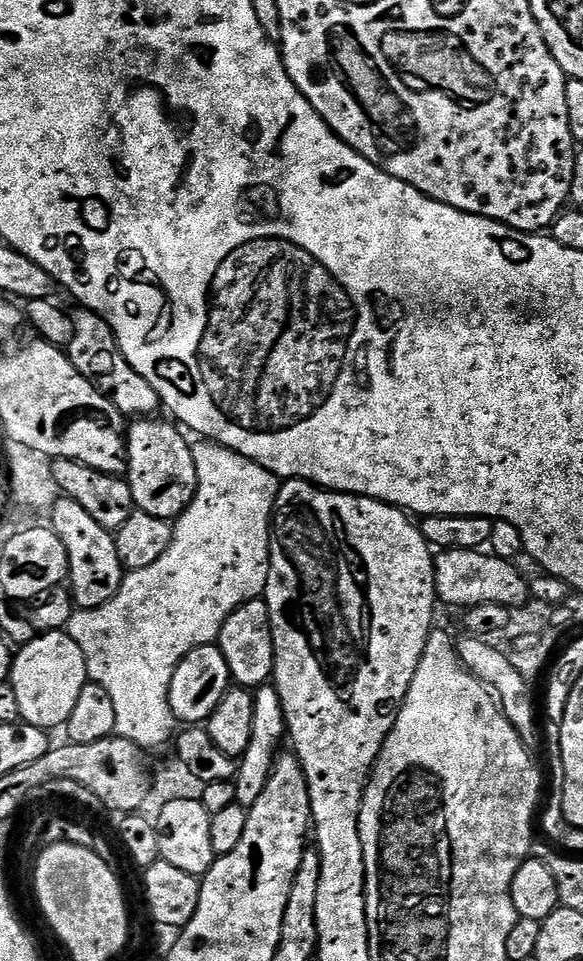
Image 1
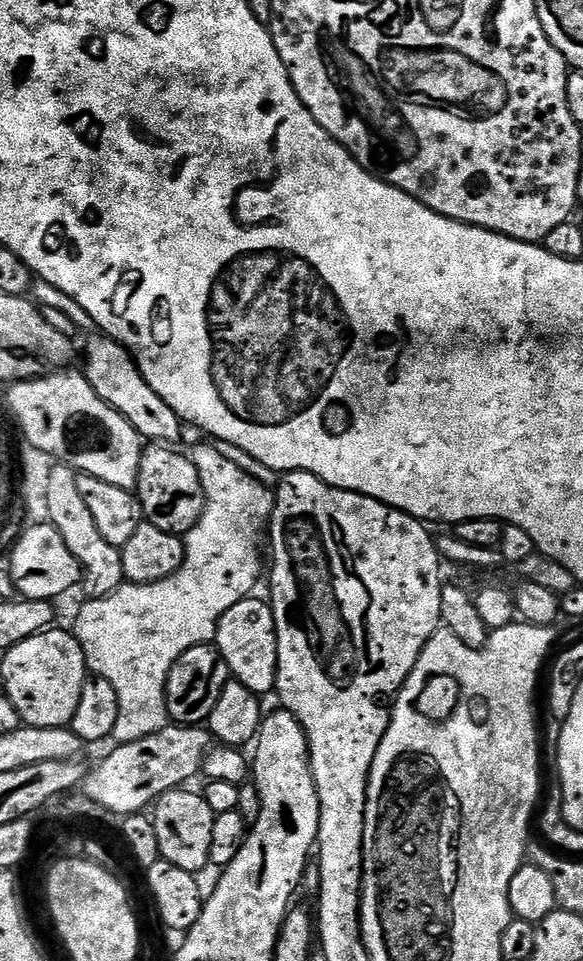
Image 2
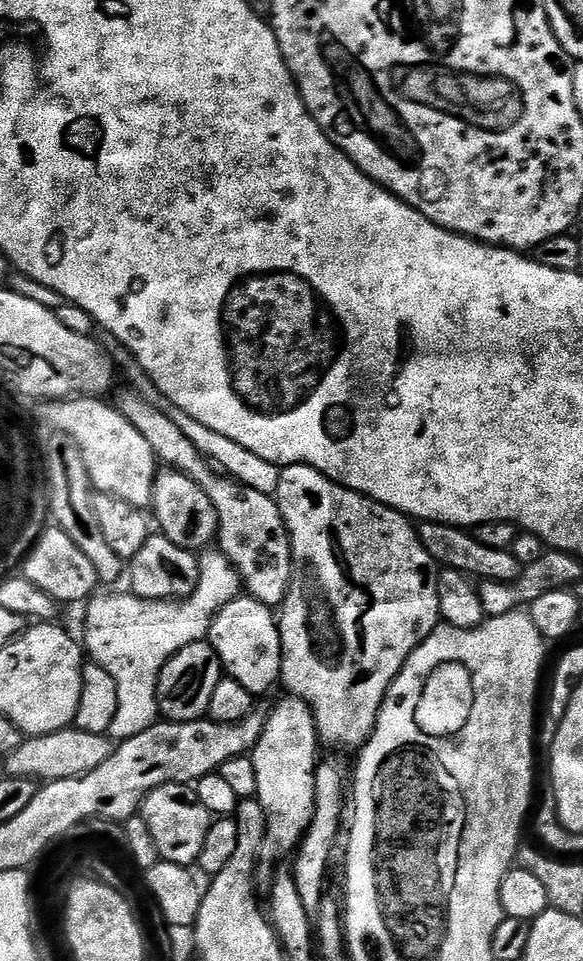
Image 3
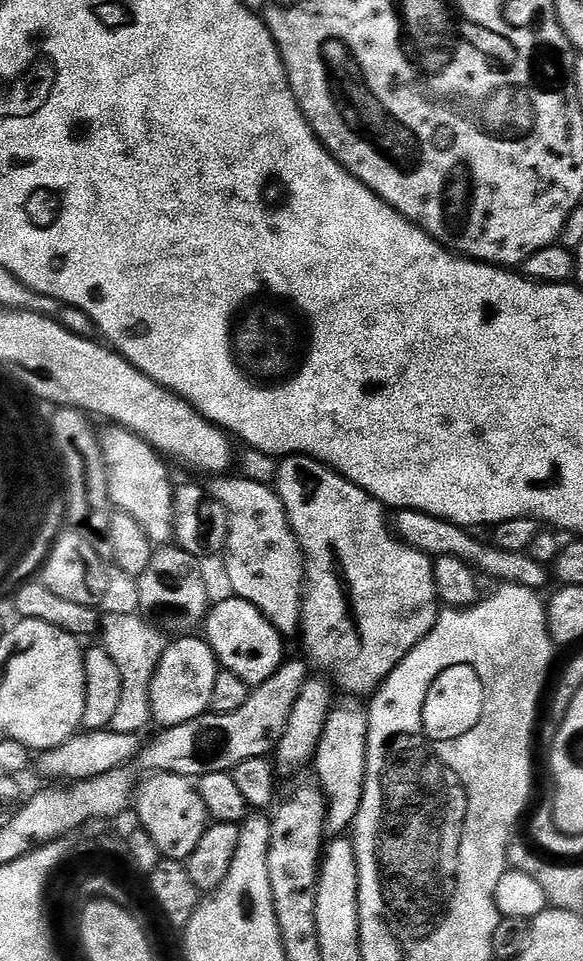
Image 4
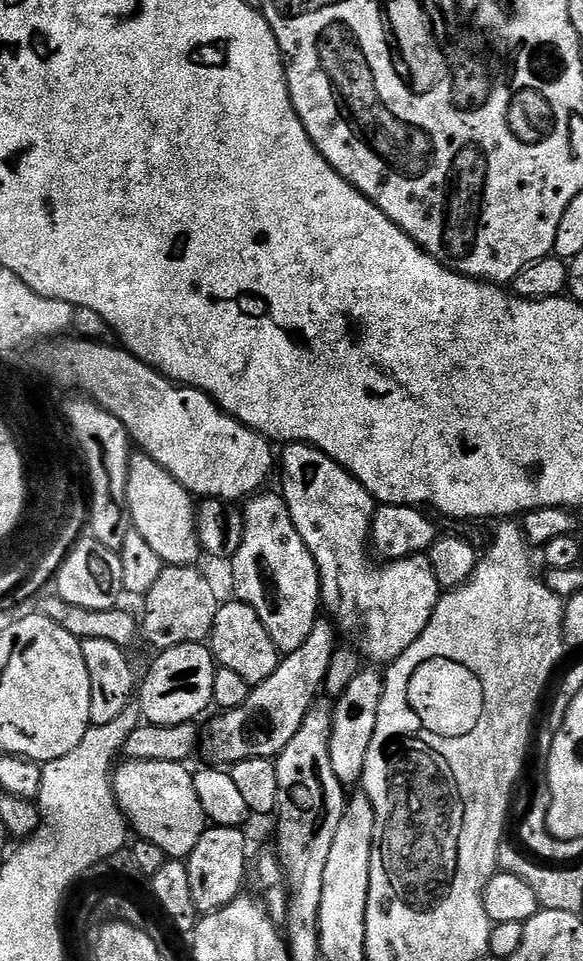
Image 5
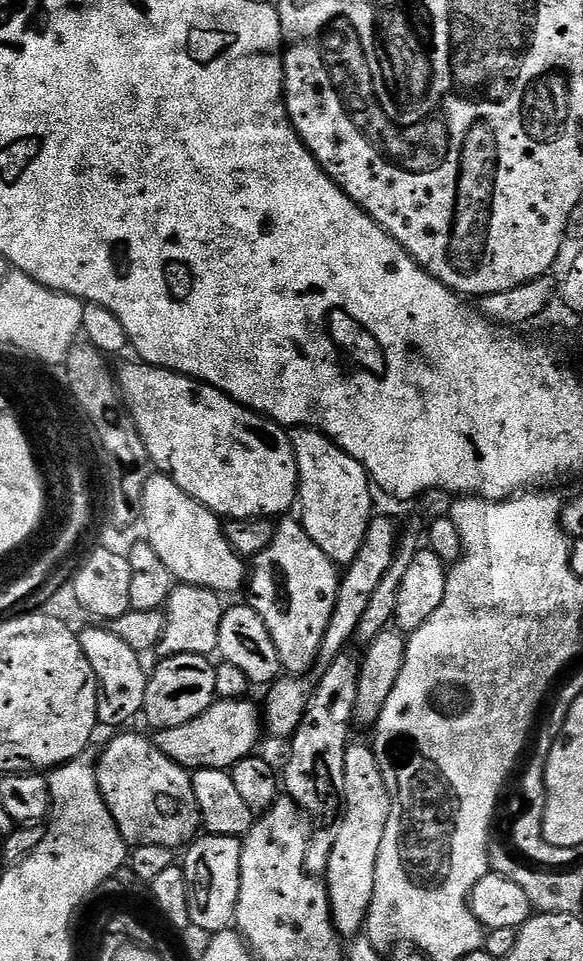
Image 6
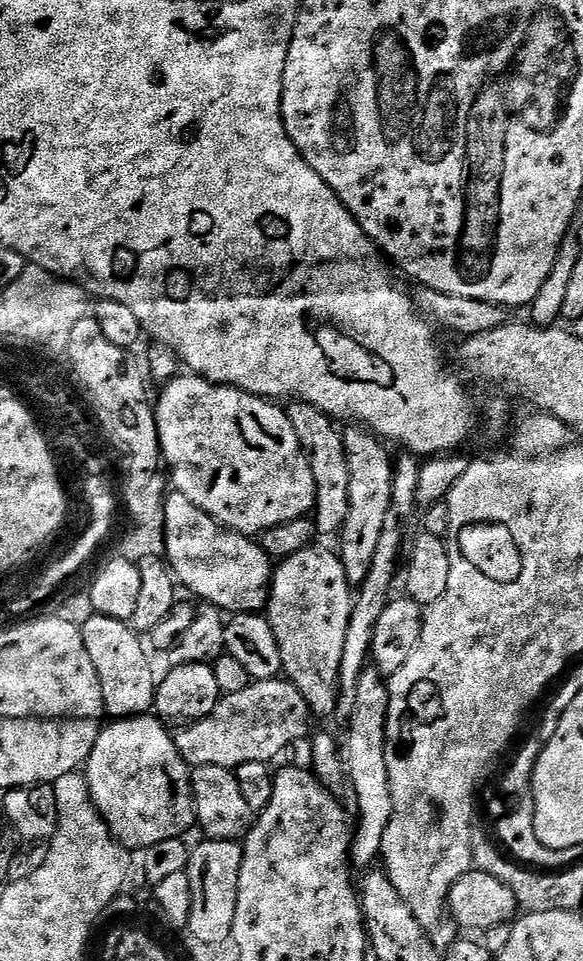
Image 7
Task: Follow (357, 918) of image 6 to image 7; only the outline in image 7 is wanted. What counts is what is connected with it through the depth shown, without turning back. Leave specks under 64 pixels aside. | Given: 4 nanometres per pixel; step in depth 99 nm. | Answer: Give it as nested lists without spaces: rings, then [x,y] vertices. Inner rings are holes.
[[[367,666],[358,678],[358,690],[352,699],[348,720],[348,748],[346,744],[346,776],[350,781],[350,792],[356,795],[356,808],[360,811],[360,825],[355,825],[350,849],[350,860],[363,870],[373,867],[380,856],[382,838],[386,834],[386,826],[392,817],[392,795],[390,794],[390,770],[386,766],[386,726],[388,725],[388,711],[390,710],[390,694],[388,680],[375,666]]]

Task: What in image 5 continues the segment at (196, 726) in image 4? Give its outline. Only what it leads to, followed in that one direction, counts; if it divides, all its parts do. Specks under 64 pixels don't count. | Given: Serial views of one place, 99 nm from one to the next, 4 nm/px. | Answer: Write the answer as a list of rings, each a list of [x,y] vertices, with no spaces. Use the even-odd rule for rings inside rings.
[[[331,619],[317,620],[314,630],[310,630],[310,638],[306,638],[298,650],[287,653],[274,674],[253,687],[242,706],[217,715],[217,720],[205,732],[203,729],[202,752],[204,748],[209,765],[231,766],[255,756],[275,758],[290,746],[290,738],[298,734],[306,714],[317,703],[319,696],[316,695],[321,695],[326,670],[330,670],[330,658],[338,647],[336,631],[337,625]]]

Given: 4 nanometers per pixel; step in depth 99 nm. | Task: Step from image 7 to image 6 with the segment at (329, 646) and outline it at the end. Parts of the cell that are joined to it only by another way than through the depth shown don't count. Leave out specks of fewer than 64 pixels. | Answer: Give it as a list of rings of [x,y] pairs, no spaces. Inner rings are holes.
[[[296,518],[281,519],[270,542],[251,557],[246,588],[252,591],[252,597],[247,597],[246,603],[266,622],[285,673],[304,674],[312,663],[317,663],[322,638],[338,598],[340,578],[337,564],[314,546],[310,534],[306,534],[304,525]]]

